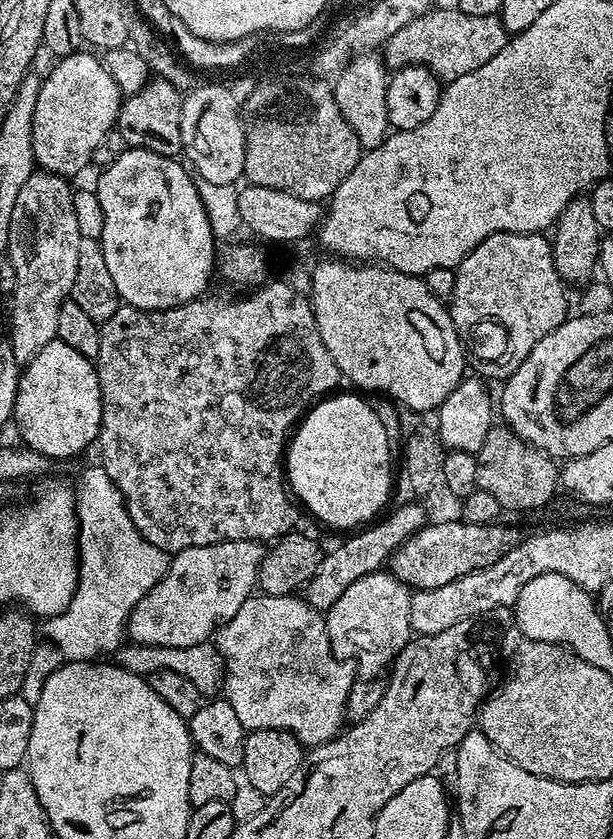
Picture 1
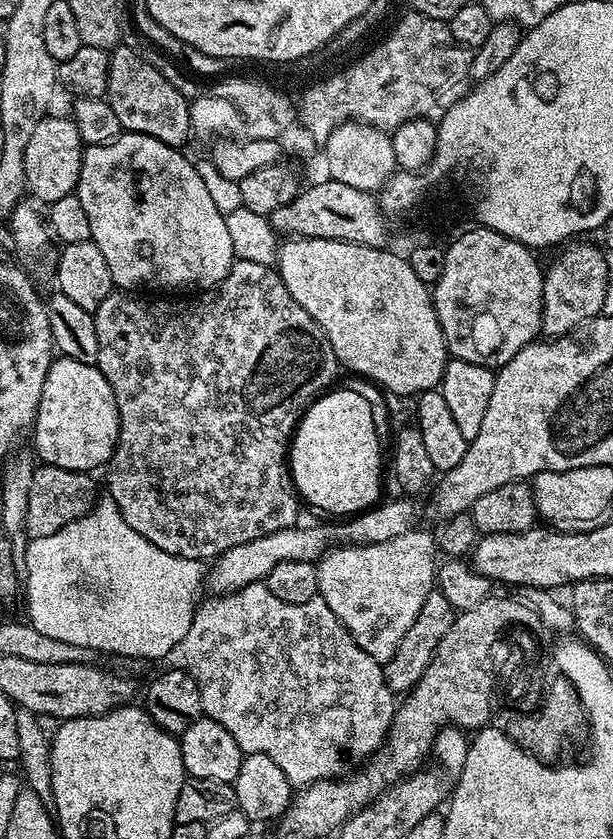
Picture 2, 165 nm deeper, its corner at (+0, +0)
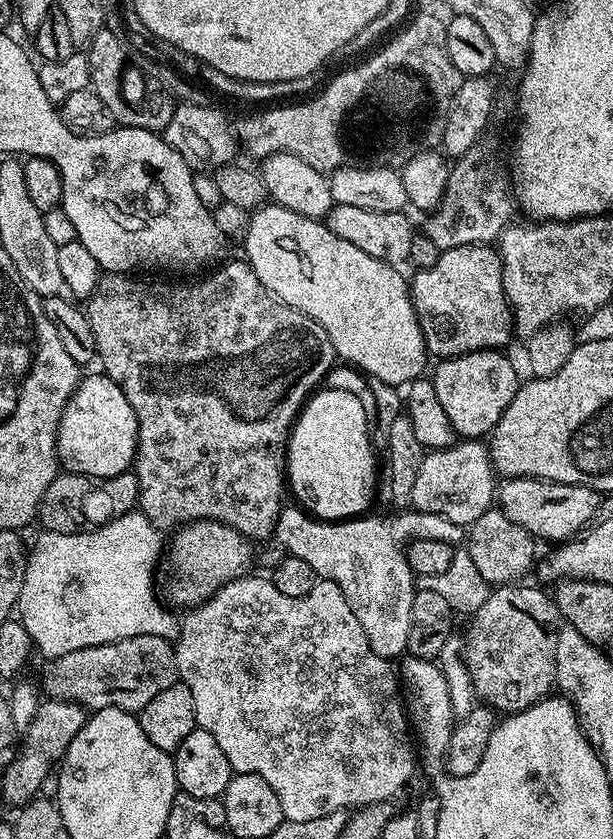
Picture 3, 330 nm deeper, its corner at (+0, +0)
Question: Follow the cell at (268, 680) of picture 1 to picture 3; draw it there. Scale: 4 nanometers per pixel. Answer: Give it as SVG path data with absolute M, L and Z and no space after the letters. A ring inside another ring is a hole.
M255 574L240 576L229 584L222 585L205 604L199 604L185 616L188 617L179 621L178 635L174 640L177 677L179 683L188 687L194 697L196 723L202 730L214 734L214 739L218 746L222 746L222 754L226 754L226 762L230 762L233 773L258 774L266 778L266 782L270 782L270 790L278 794L285 820L310 822L314 818L322 818L322 814L359 810L366 804L391 801L391 796L402 791L412 775L417 775L417 751L402 699L401 681L393 666L391 668L388 665L391 663L385 657L374 654L366 638L366 630L362 630L362 622L354 618L354 610L350 610L346 594L342 594L342 590L332 580L317 579L310 594L302 598L286 598L286 594L282 594L282 590L278 590L271 579L264 577L263 580Z

